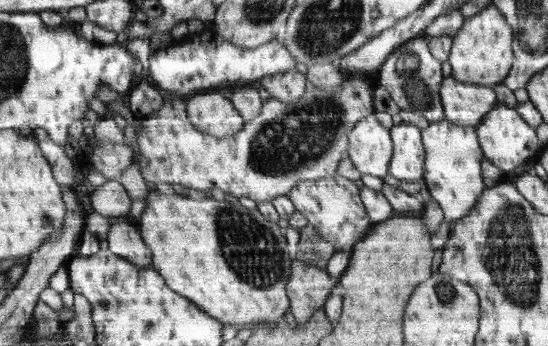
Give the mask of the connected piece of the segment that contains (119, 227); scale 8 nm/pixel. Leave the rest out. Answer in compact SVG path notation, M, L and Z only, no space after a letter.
M111 217L107 248L141 268L153 263L153 252L141 236L138 223L125 217Z

